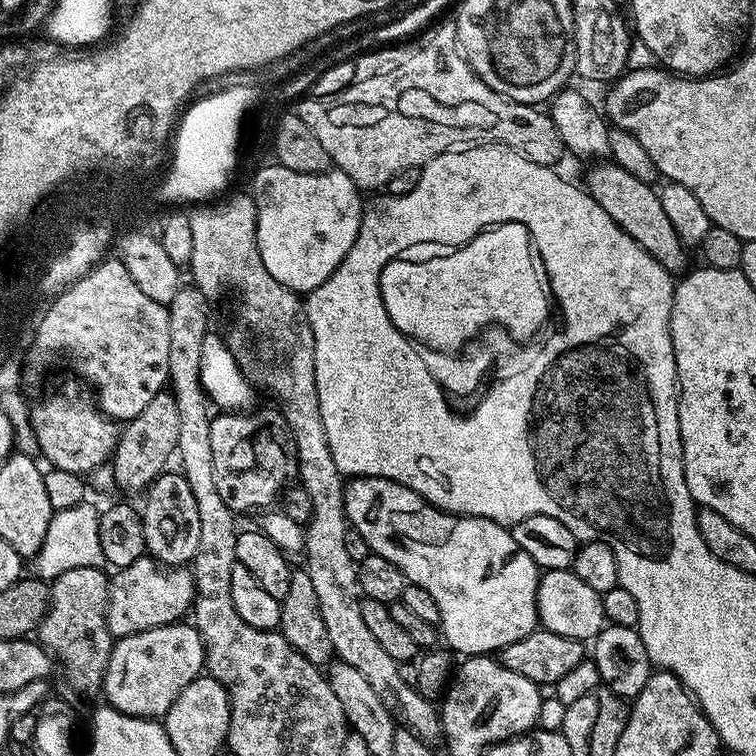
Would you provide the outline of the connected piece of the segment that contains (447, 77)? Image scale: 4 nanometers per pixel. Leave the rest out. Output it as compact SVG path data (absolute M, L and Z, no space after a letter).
M455 23L436 24L429 32L421 31L407 42L368 51L355 61L354 66L356 77L341 92L332 92L329 96L309 95L295 105L294 112L310 126L310 134L322 142L333 165L346 173L361 190L383 189L394 174L411 168L421 169L434 157L457 146L504 144L530 158L530 162L549 166L559 165L559 160L566 156L558 126L554 126L547 111L535 104L514 102L478 78L460 48Z

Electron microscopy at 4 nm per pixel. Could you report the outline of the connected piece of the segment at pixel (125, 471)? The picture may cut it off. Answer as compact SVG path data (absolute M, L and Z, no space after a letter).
M165 390L150 398L150 403L133 420L120 428L120 439L110 461L115 487L124 492L140 492L152 484L173 463L178 446L178 406L171 391Z

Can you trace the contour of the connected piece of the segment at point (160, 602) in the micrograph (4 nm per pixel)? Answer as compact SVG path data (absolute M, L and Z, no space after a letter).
M145 554L138 558L138 562L130 562L130 566L117 568L111 573L108 581L108 605L104 613L110 634L113 638L119 638L138 634L142 630L154 630L154 626L183 621L191 613L192 601L195 599L196 584L192 581L191 571L187 567L176 566L169 570Z

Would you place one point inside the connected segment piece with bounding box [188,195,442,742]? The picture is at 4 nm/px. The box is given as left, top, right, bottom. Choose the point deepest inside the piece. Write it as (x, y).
(271, 341)

